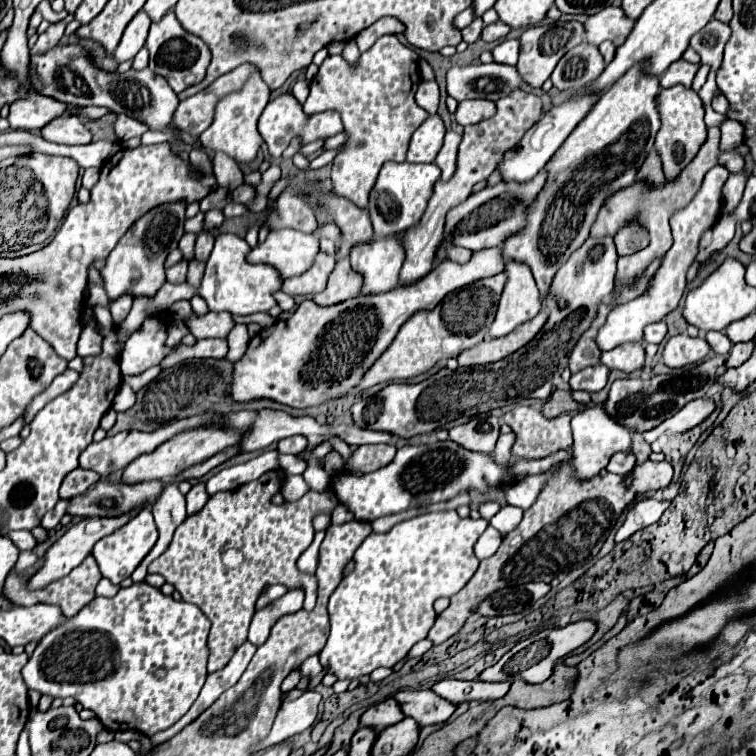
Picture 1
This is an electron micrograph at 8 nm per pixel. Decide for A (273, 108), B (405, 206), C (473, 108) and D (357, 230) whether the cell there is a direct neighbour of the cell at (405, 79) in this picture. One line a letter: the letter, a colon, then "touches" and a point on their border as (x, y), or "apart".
A: touches (325, 110)
B: touches (377, 177)
C: apart
D: touches (348, 201)

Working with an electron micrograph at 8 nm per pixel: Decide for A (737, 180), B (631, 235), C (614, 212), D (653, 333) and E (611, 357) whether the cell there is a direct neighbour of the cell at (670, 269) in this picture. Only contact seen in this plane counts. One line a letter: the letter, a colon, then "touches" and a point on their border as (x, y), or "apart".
A: touches (721, 195)
B: apart
C: touches (682, 208)
D: touches (647, 325)
E: touches (620, 344)

